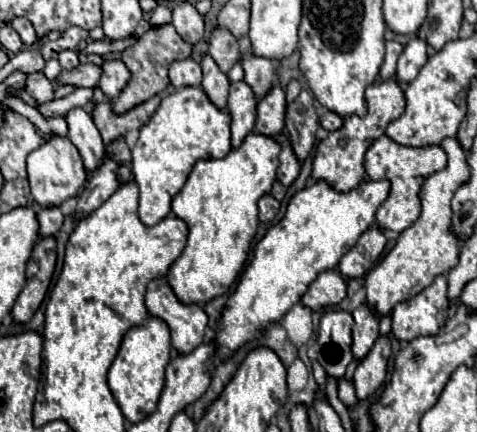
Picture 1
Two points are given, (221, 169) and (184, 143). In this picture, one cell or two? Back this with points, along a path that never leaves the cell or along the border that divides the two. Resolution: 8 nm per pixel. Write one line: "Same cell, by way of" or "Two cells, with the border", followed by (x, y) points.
Two cells, with the border (172, 213), (171, 200), (187, 182), (193, 166), (199, 160), (221, 159), (227, 156), (232, 149)

